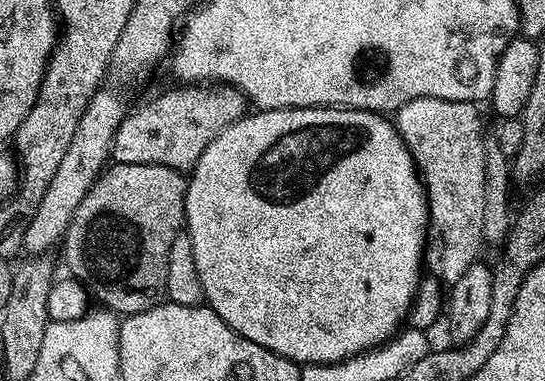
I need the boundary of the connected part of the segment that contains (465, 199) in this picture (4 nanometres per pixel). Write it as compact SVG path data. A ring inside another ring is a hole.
M417 98L408 104L404 104L396 112L396 125L398 135L408 148L414 164L418 168L418 173L422 179L426 204L428 207L428 225L426 227L426 249L424 251L424 266L427 271L431 270L439 283L453 284L468 272L468 268L473 262L479 261L478 246L482 242L482 213L484 212L484 188L485 188L485 144L483 142L484 130L482 130L482 118L478 115L479 107L472 102L457 102L456 100L444 100L443 98Z

